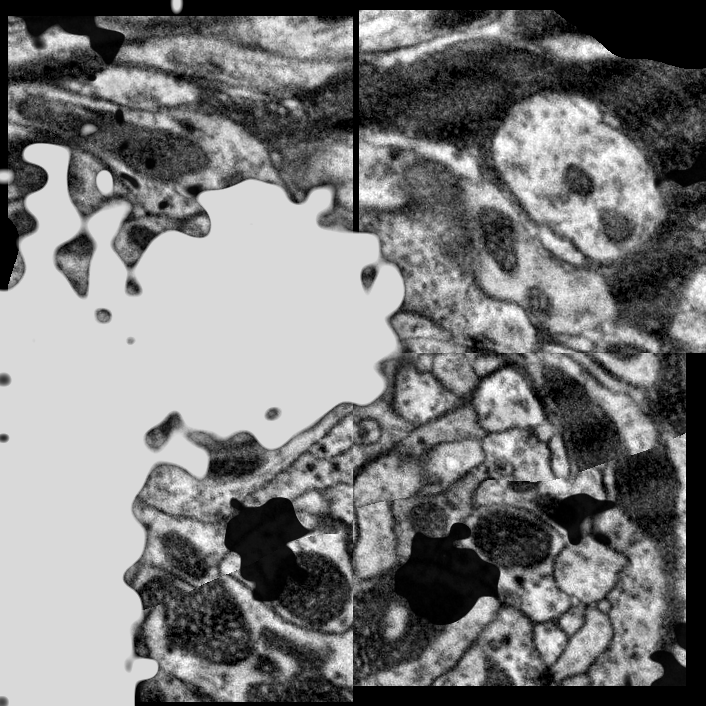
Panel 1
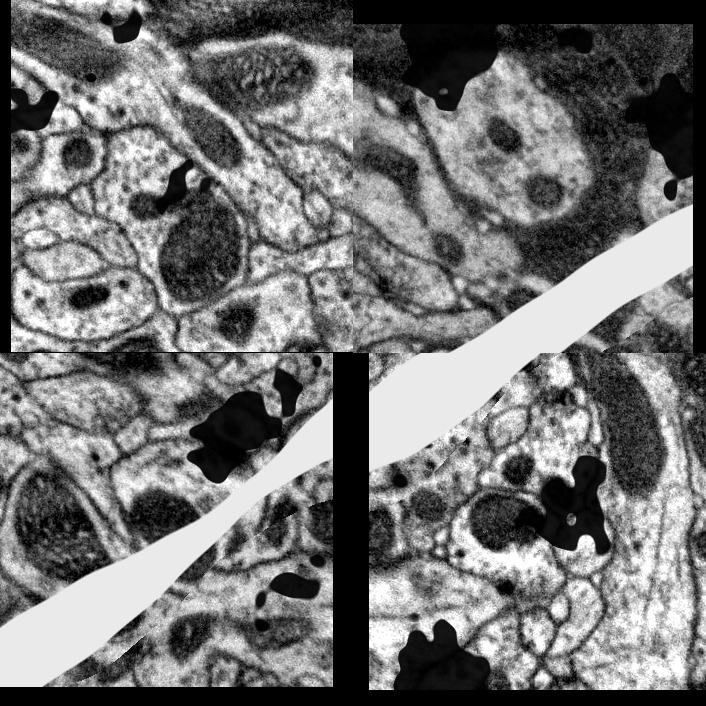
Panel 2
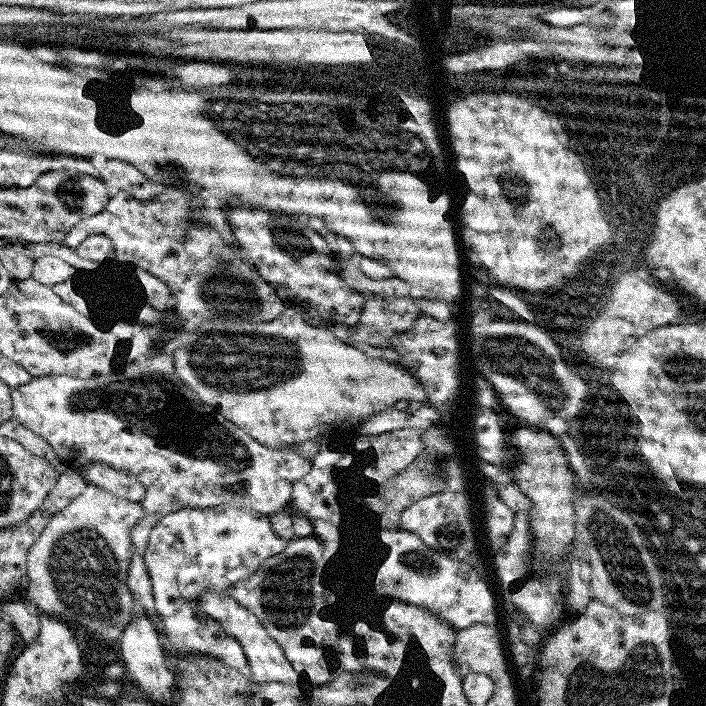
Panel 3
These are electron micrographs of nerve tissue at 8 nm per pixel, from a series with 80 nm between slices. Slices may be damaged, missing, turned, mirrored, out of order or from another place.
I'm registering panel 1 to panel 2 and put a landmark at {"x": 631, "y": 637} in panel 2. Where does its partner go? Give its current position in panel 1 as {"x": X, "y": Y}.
{"x": 642, "y": 660}

